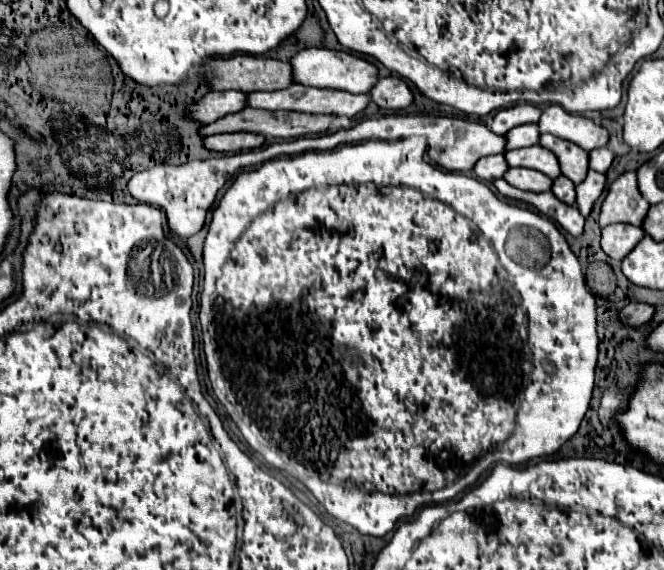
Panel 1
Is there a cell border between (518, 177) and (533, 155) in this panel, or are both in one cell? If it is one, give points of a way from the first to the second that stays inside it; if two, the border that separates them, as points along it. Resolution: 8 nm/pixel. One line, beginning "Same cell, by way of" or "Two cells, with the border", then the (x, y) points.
Two cells, with the border (509, 167), (529, 168), (541, 172), (542, 174), (546, 174), (546, 176), (548, 176), (548, 178), (551, 178), (553, 181)

